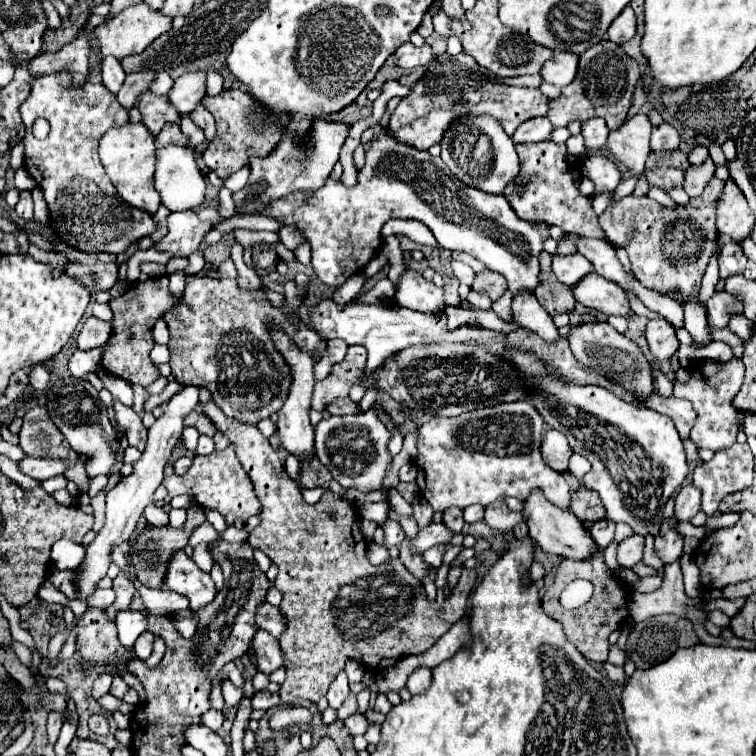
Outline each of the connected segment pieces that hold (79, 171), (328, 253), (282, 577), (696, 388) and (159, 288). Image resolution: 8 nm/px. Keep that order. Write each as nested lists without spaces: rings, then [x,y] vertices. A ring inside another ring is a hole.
[[[92,52],[92,72],[88,72],[84,88],[72,88],[68,72],[40,76],[32,80],[32,94],[20,106],[20,114],[26,126],[26,136],[22,140],[26,148],[24,168],[44,192],[50,224],[60,226],[56,236],[60,236],[68,246],[88,254],[118,254],[158,228],[148,212],[140,212],[140,208],[132,208],[128,202],[120,200],[114,184],[100,164],[100,136],[114,126],[126,124],[128,110],[120,106],[116,94],[104,88],[100,80],[100,64],[96,64],[96,52]],[[40,116],[52,126],[52,132],[46,140],[36,140],[32,134],[32,124]]]
[[[380,134],[376,140],[372,140],[366,152],[366,164],[358,170],[358,182],[352,188],[344,186],[340,180],[328,178],[318,192],[294,192],[292,196],[288,196],[288,200],[274,200],[272,204],[268,204],[268,208],[262,208],[262,216],[276,218],[286,226],[296,226],[312,246],[312,268],[316,276],[324,284],[334,288],[342,286],[352,274],[362,272],[370,258],[377,254],[381,247],[382,224],[390,218],[420,220],[432,230],[434,238],[442,248],[452,252],[466,252],[478,258],[486,264],[486,268],[502,274],[508,280],[512,298],[524,292],[534,294],[534,290],[538,288],[538,254],[542,250],[544,240],[550,236],[544,224],[534,224],[518,218],[504,196],[494,196],[490,192],[480,192],[478,188],[466,186],[450,172],[450,168],[444,164],[440,156],[430,156],[430,152],[400,144],[388,134]]]
[[[212,400],[202,404],[202,412],[236,448],[236,456],[248,472],[254,484],[254,492],[262,504],[262,520],[248,536],[248,542],[252,548],[262,550],[276,564],[278,578],[274,586],[284,594],[280,612],[286,618],[286,628],[280,634],[280,646],[288,660],[288,672],[284,684],[278,690],[282,704],[294,704],[298,698],[318,702],[322,696],[326,696],[332,680],[340,670],[344,670],[344,664],[348,660],[360,662],[376,676],[404,656],[426,652],[444,632],[448,632],[448,628],[452,628],[454,622],[468,614],[468,596],[476,584],[476,570],[462,568],[458,584],[450,590],[450,596],[444,600],[444,604],[438,606],[436,602],[430,602],[426,598],[422,582],[416,580],[404,568],[404,564],[400,564],[400,560],[390,558],[380,566],[372,566],[368,562],[366,540],[360,532],[360,512],[352,502],[340,498],[332,490],[324,490],[322,498],[316,504],[304,502],[298,486],[288,478],[276,450],[272,450],[268,438],[262,436],[256,426],[224,416],[224,412],[220,412],[220,408],[212,404]]]
[[[732,358],[730,362],[704,360],[704,364],[694,364],[690,374],[692,374],[690,382],[674,384],[674,396],[678,392],[680,398],[690,400],[698,414],[690,440],[698,448],[710,448],[714,452],[722,450],[722,448],[730,448],[736,442],[736,434],[740,430],[740,424],[738,424],[740,412],[732,406],[732,400],[734,400],[736,392],[740,392],[740,386],[744,382],[745,366],[742,364],[742,360],[736,360],[736,358]]]
[[[168,276],[148,278],[146,282],[134,282],[122,296],[114,298],[110,302],[110,308],[114,312],[114,318],[112,318],[114,332],[108,338],[108,342],[104,344],[104,354],[102,354],[104,370],[108,370],[112,376],[124,378],[126,382],[132,382],[132,384],[140,384],[140,386],[152,384],[160,376],[156,366],[150,360],[150,350],[154,346],[152,326],[172,306],[174,306],[174,300],[168,290]]]

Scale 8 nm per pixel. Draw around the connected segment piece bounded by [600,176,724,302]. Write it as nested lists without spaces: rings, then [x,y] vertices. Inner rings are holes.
[[[716,176],[706,184],[704,192],[696,198],[690,198],[688,204],[676,204],[674,208],[662,206],[660,202],[644,196],[644,198],[636,198],[636,196],[626,196],[620,202],[608,206],[602,214],[600,214],[600,226],[606,232],[606,238],[612,244],[620,244],[624,246],[624,250],[630,256],[632,262],[632,272],[636,276],[636,280],[650,290],[656,292],[668,292],[668,290],[676,290],[682,296],[686,296],[686,302],[698,302],[694,296],[700,290],[700,282],[706,270],[706,264],[710,262],[710,258],[716,254],[716,240],[718,240],[718,230],[716,230],[716,198],[722,192],[724,182],[718,180]]]

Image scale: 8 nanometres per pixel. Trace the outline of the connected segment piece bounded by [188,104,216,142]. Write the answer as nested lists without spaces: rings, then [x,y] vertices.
[[[198,104],[196,110],[190,112],[188,118],[190,118],[198,128],[204,130],[204,134],[206,134],[206,142],[212,142],[212,140],[214,140],[214,136],[216,136],[214,118],[212,118],[212,114],[208,114],[208,110],[206,110],[202,104]]]

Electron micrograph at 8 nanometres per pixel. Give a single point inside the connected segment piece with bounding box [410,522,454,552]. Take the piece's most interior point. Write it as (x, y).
(437, 533)

